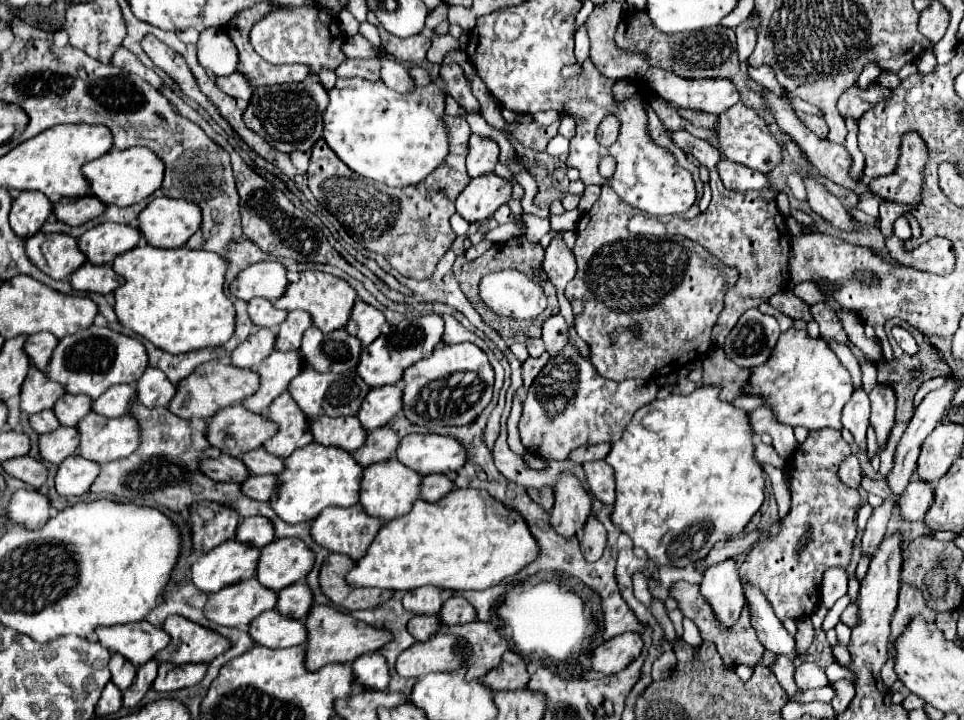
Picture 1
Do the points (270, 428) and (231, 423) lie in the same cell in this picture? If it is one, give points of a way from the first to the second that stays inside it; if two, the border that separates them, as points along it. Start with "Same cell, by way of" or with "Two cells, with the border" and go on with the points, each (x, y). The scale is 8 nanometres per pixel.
Same cell, by way of (251, 425)

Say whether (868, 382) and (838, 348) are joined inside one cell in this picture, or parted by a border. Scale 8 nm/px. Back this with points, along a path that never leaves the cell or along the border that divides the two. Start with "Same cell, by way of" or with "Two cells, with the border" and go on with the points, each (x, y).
Two cells, with the border (848, 345), (849, 349), (851, 349), (851, 351), (854, 353), (854, 356), (857, 358), (857, 361), (859, 362), (862, 373), (862, 386)

